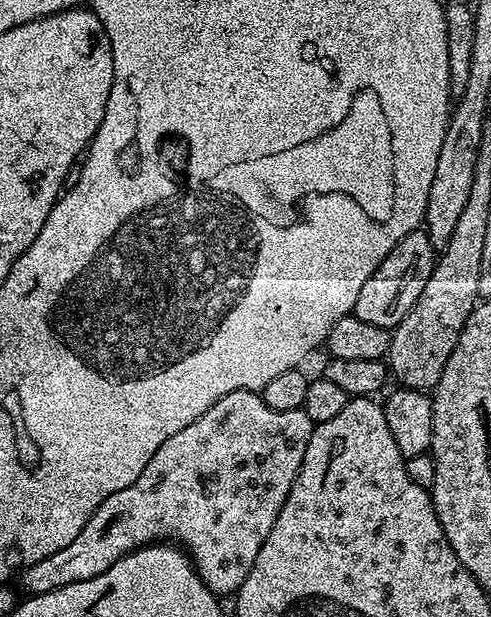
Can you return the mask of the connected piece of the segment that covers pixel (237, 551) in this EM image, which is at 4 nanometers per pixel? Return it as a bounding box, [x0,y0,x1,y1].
[17,391,312,597]

